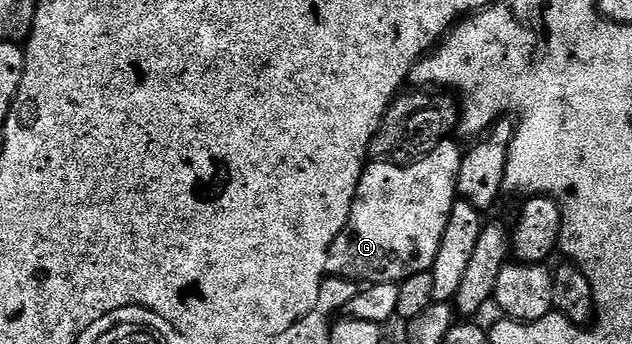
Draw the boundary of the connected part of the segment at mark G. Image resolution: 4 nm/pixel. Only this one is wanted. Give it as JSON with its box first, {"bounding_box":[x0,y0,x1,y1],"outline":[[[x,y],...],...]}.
{"bounding_box":[326,138,462,285],"outline":[[[449,138],[441,142],[426,159],[416,164],[374,164],[369,163],[358,182],[356,197],[350,210],[346,226],[334,238],[326,254],[326,273],[342,280],[355,280],[361,285],[401,284],[414,274],[431,269],[446,230],[448,211],[456,203],[456,179],[460,169],[462,148]]]}

